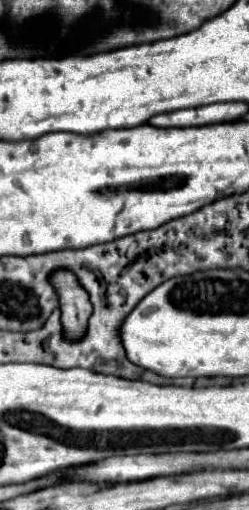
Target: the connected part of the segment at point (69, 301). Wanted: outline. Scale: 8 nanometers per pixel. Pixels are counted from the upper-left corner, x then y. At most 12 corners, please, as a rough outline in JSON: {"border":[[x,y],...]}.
{"border":[[68,270],[50,278],[60,296],[66,340],[86,334],[92,306]]}

